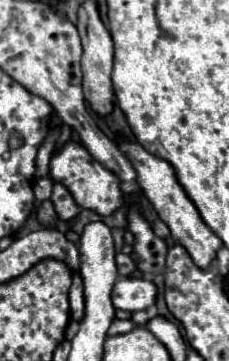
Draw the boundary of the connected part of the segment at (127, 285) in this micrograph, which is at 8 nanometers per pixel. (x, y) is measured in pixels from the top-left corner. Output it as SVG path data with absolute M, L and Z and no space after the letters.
M123 277L115 283L111 299L115 309L123 309L129 313L145 311L155 303L157 289L153 281L137 279L137 277Z

